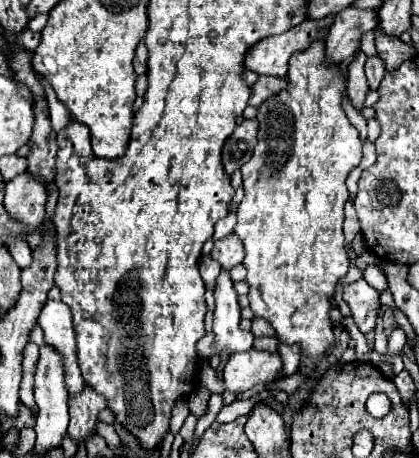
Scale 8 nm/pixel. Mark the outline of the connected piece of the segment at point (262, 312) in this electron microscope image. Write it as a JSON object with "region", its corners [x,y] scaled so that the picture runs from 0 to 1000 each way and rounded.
{"region":[[[773,85],[754,90],[740,98],[740,107],[721,111],[721,116],[702,116],[702,124],[692,124],[692,155],[683,164],[683,172],[692,177],[687,194],[678,194],[668,207],[644,212],[640,221],[630,221],[616,234],[616,264],[621,264],[621,290],[616,290],[616,317],[606,325],[606,338],[592,356],[578,360],[578,391],[582,391],[582,434],[568,448],[568,487],[558,509],[578,522],[582,544],[587,544],[587,561],[582,561],[582,583],[592,592],[587,600],[587,618],[597,627],[592,653],[597,653],[597,675],[606,679],[611,692],[635,697],[649,718],[659,723],[659,736],[683,749],[683,753],[711,753],[716,758],[716,775],[735,779],[735,784],[764,784],[783,771],[783,762],[797,753],[797,705],[788,697],[788,675],[792,675],[792,653],[788,644],[797,644],[807,614],[831,596],[835,583],[835,561],[831,561],[831,544],[821,531],[821,504],[816,504],[816,487],[821,487],[821,439],[831,434],[831,413],[826,413],[826,386],[835,378],[840,365],[850,365],[864,347],[864,308],[854,295],[854,282],[831,264],[826,247],[816,242],[816,203],[826,199],[826,164],[811,164],[807,142],[773,142]]]}

